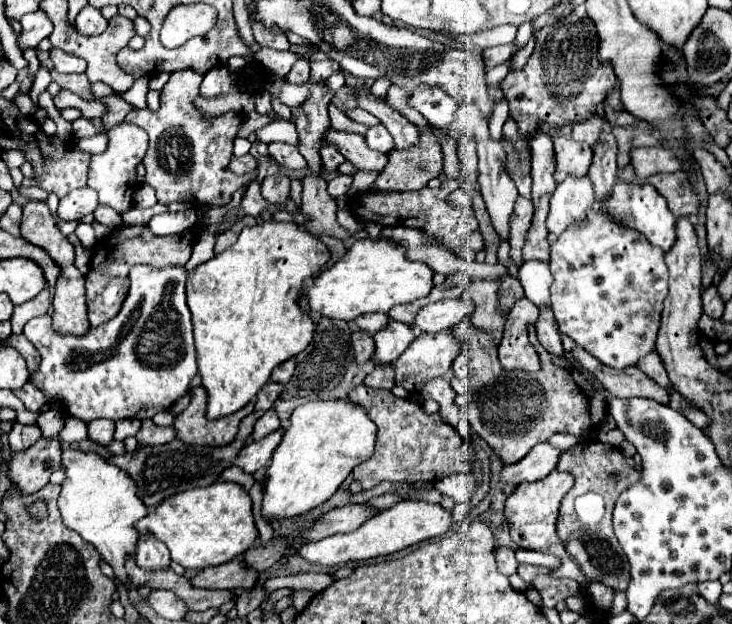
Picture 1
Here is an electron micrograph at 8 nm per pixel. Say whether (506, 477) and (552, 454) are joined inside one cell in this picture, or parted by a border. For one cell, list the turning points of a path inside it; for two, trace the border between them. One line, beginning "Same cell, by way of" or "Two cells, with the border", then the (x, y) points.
Same cell, by way of (530, 471)

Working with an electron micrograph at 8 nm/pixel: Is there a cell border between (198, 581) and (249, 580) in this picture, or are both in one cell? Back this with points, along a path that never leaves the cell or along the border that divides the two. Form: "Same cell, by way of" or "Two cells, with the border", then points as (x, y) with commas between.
Same cell, by way of (223, 582)

